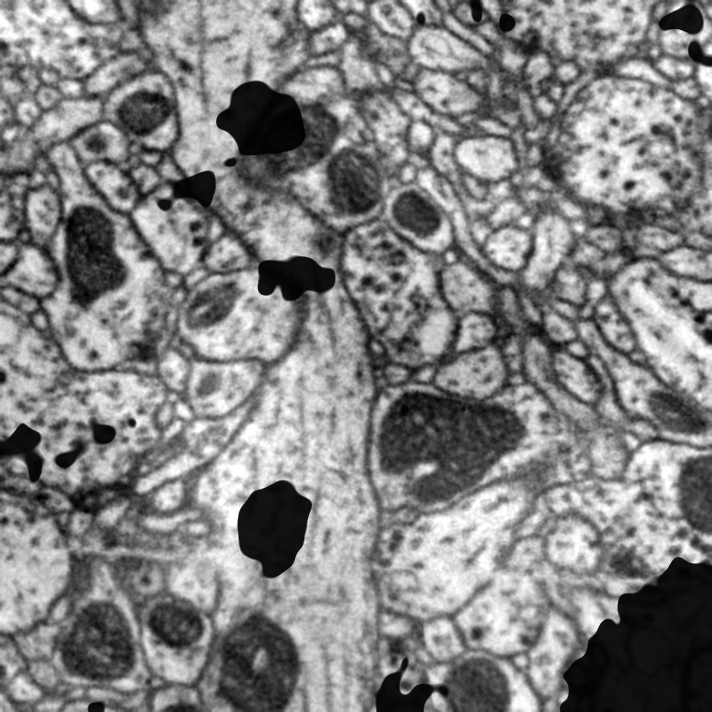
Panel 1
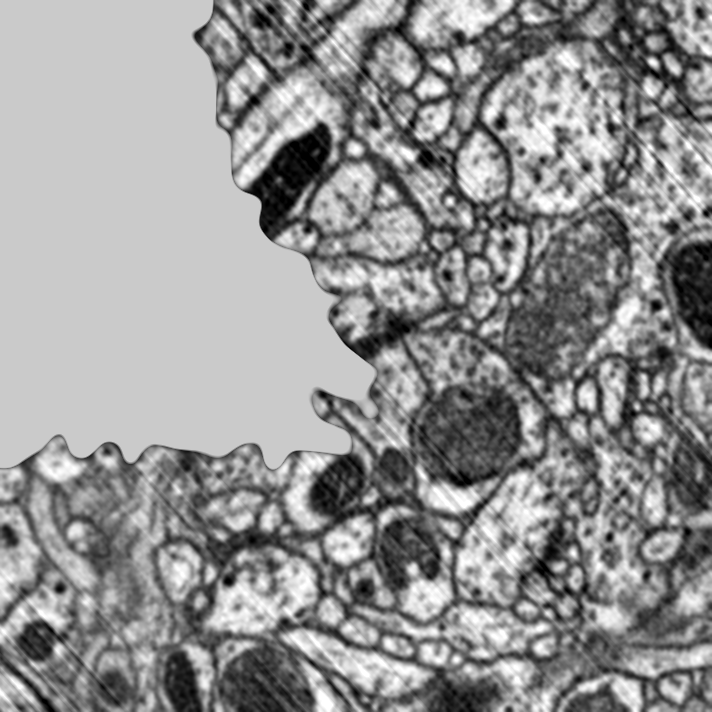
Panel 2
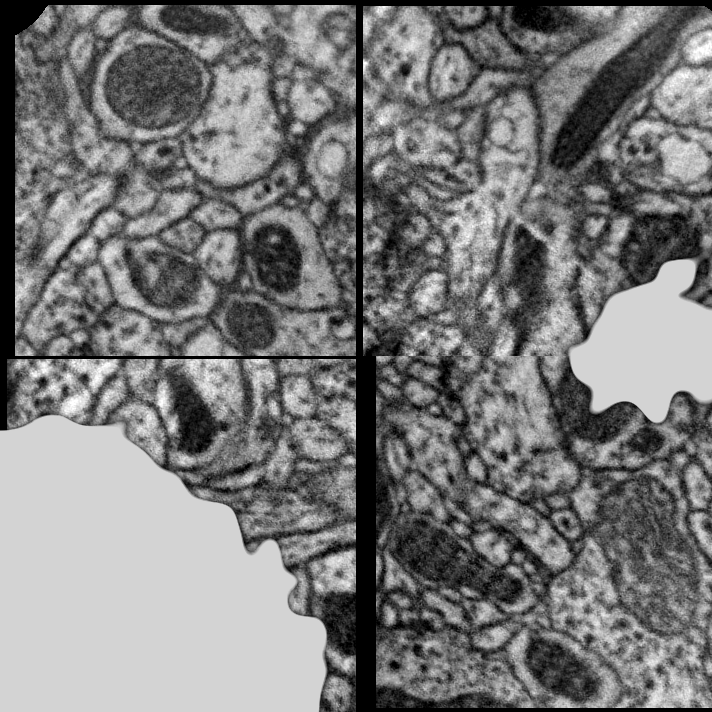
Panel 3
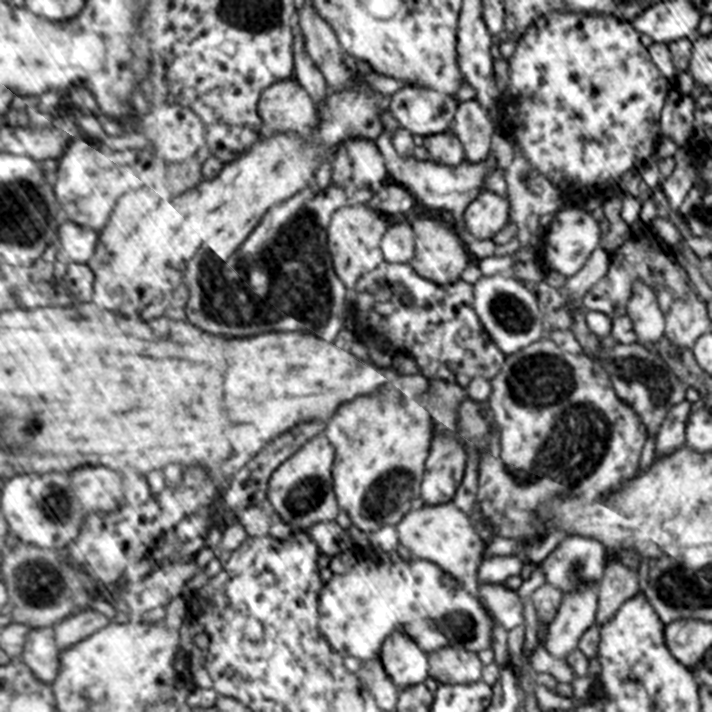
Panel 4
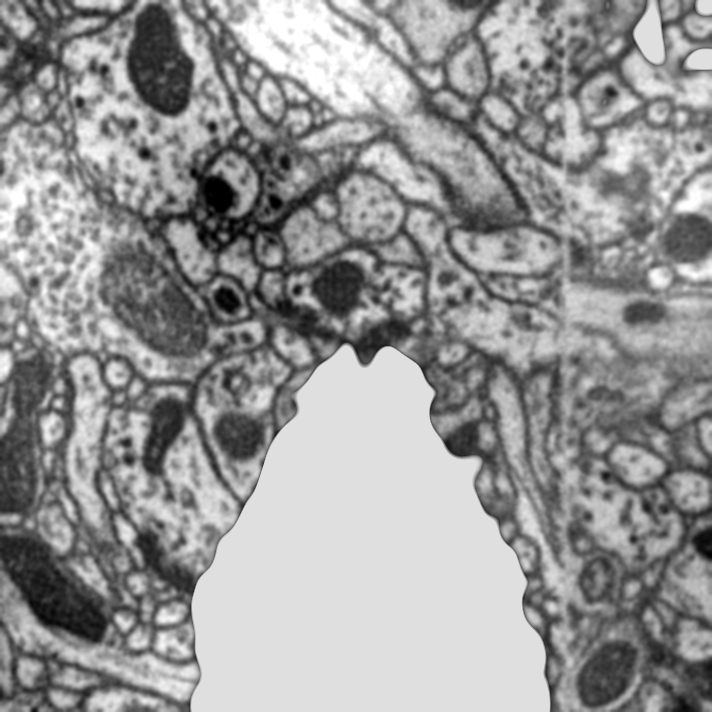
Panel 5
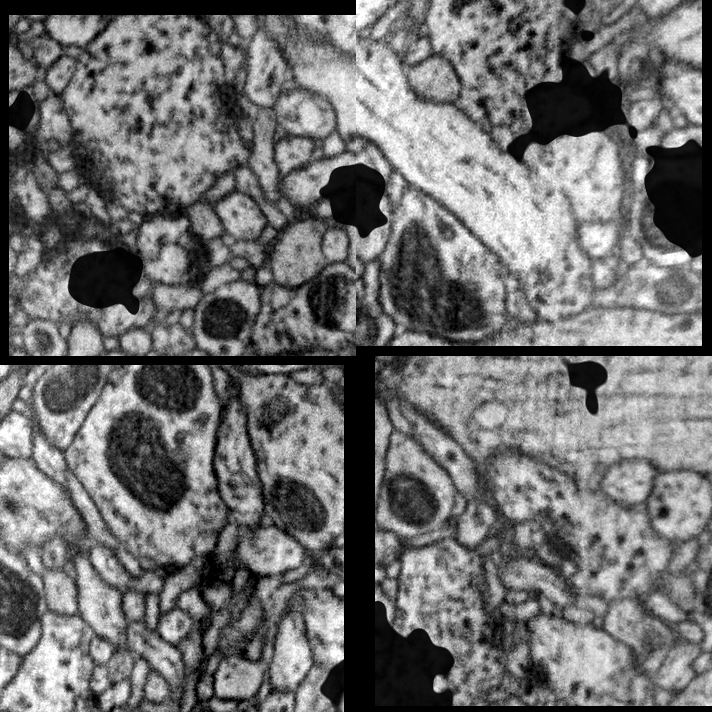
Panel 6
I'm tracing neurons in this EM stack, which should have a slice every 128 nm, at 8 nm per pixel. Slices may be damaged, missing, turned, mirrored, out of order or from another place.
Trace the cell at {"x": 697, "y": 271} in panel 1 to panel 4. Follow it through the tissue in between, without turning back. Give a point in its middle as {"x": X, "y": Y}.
{"x": 475, "y": 64}

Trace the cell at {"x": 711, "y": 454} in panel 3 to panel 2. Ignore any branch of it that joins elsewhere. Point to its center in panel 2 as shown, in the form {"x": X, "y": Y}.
{"x": 450, "y": 270}

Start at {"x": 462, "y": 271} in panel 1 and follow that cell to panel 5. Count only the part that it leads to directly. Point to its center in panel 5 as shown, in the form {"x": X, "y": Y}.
{"x": 307, "y": 239}

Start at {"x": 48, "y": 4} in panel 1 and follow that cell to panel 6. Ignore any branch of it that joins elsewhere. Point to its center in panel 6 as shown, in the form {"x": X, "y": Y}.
{"x": 52, "y": 694}

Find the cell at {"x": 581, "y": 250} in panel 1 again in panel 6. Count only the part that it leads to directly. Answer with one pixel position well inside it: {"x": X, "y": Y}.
{"x": 263, "y": 121}

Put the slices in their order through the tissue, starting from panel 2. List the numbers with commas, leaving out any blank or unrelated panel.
2, 3, 5, 6, 4, 1

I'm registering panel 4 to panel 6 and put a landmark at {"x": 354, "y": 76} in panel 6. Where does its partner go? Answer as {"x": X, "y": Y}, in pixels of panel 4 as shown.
{"x": 379, "y": 70}

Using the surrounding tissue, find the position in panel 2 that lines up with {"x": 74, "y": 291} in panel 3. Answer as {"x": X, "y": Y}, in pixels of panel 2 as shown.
{"x": 478, "y": 634}

